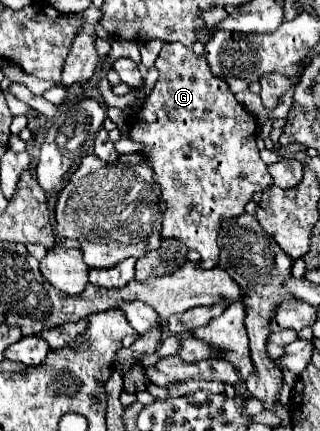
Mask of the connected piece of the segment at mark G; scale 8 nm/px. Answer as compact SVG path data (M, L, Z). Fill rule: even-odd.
M165 43L155 61L155 67L159 71L159 81L143 99L141 109L135 113L129 139L145 145L141 155L145 157L145 163L153 167L153 179L161 185L161 193L167 203L161 237L181 239L181 243L201 255L201 267L213 269L219 259L217 233L221 221L225 217L241 215L253 193L265 191L265 187L273 185L267 165L259 157L259 149L253 139L257 121L235 99L229 87L209 71L205 57L197 57L183 43Z

